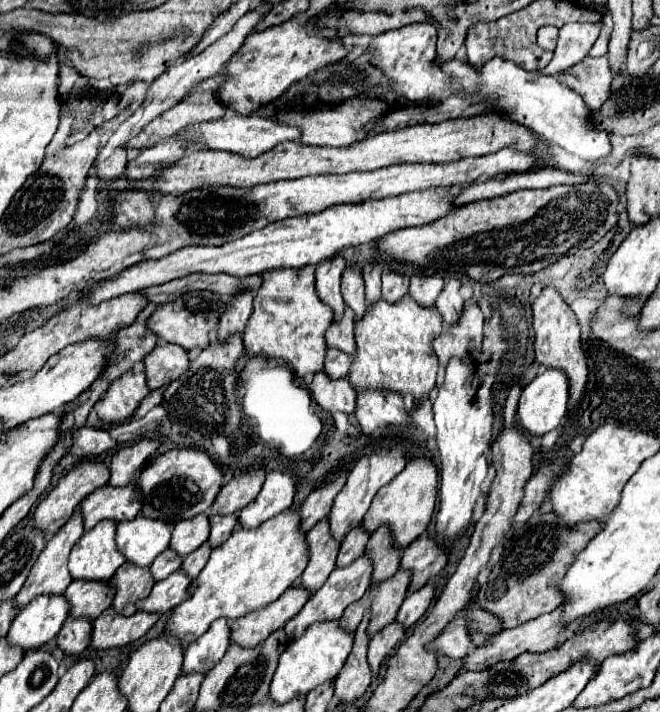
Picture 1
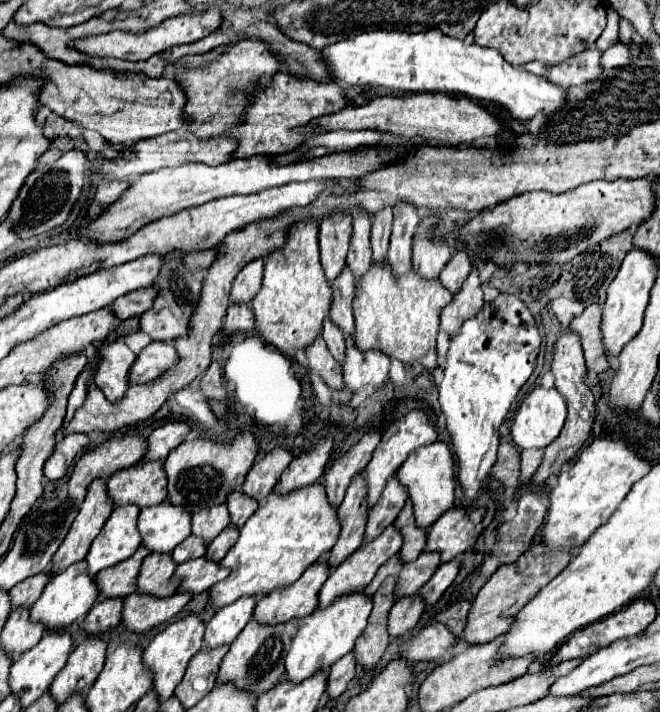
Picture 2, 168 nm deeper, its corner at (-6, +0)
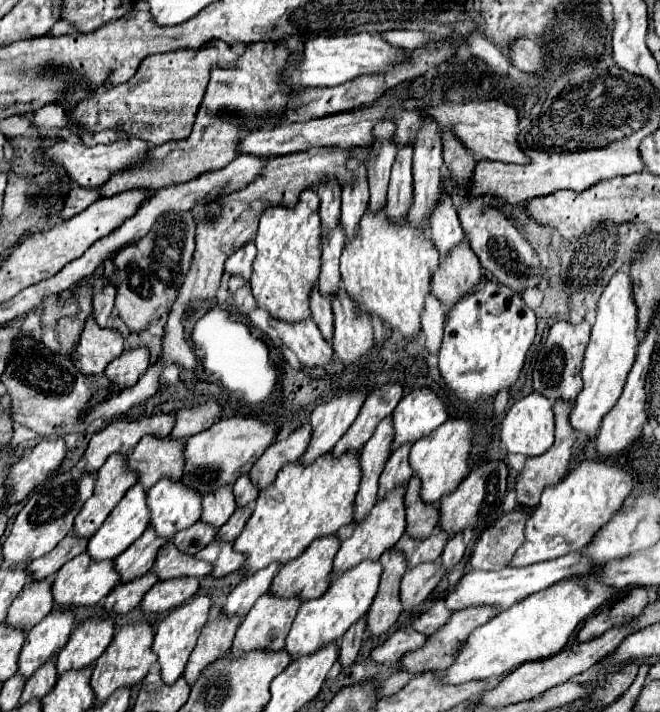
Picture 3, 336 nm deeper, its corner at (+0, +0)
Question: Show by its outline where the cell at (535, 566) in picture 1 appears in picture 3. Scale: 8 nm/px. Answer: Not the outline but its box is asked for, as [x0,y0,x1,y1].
[399,606,499,674]

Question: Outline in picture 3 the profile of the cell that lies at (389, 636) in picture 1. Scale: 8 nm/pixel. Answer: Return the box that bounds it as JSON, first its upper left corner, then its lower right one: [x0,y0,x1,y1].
[401,560,445,610]

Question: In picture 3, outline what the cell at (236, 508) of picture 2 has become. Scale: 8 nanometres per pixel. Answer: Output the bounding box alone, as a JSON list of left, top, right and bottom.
[233,476,259,508]

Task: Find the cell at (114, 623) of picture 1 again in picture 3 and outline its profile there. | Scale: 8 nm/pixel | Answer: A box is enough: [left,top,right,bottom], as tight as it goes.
[139,578,199,614]

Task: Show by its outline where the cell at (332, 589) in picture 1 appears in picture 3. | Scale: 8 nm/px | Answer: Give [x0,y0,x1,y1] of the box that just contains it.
[331,488,405,576]

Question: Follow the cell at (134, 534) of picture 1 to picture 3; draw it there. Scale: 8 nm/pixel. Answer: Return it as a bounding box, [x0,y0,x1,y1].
[147,478,201,540]

